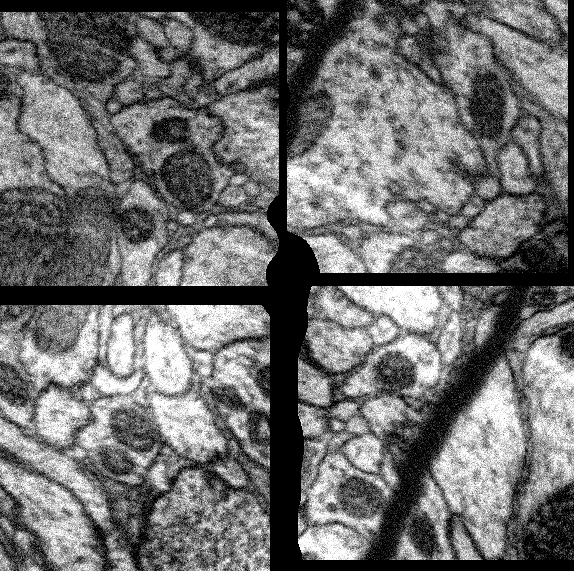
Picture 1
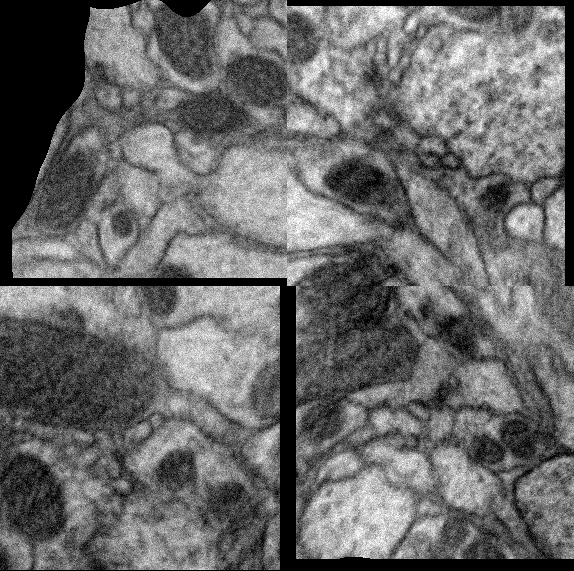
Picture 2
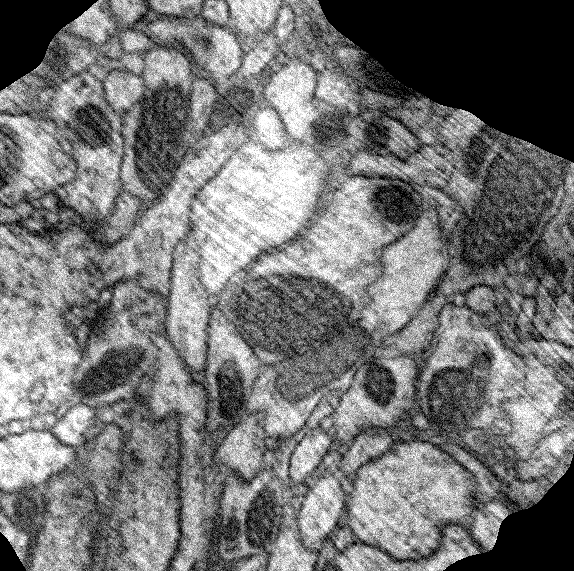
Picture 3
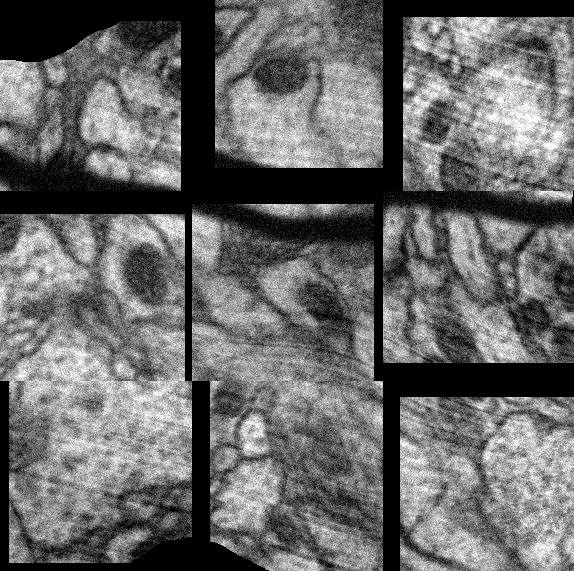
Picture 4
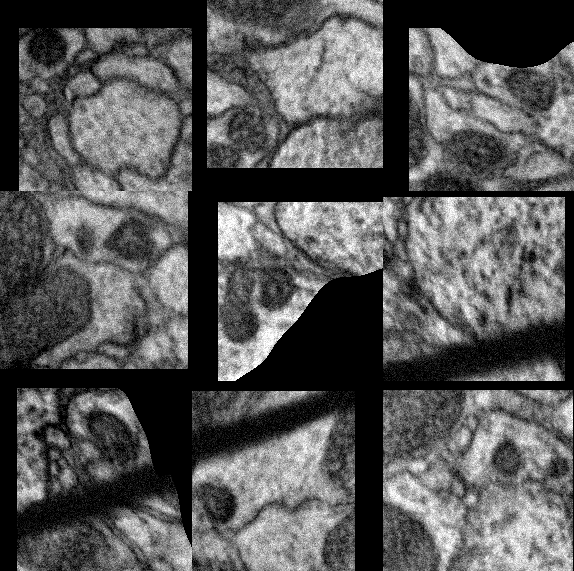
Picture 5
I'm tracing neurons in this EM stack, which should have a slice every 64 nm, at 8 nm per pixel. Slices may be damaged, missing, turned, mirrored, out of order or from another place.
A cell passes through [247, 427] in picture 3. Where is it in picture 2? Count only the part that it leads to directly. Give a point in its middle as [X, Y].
[487, 386]

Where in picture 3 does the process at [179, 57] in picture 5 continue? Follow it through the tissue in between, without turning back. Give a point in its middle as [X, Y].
[291, 569]

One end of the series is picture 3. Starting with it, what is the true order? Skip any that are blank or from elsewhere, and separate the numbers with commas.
3, 1, 4, 2, 5

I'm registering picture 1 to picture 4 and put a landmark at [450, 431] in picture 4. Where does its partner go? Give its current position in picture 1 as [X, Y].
[112, 484]

